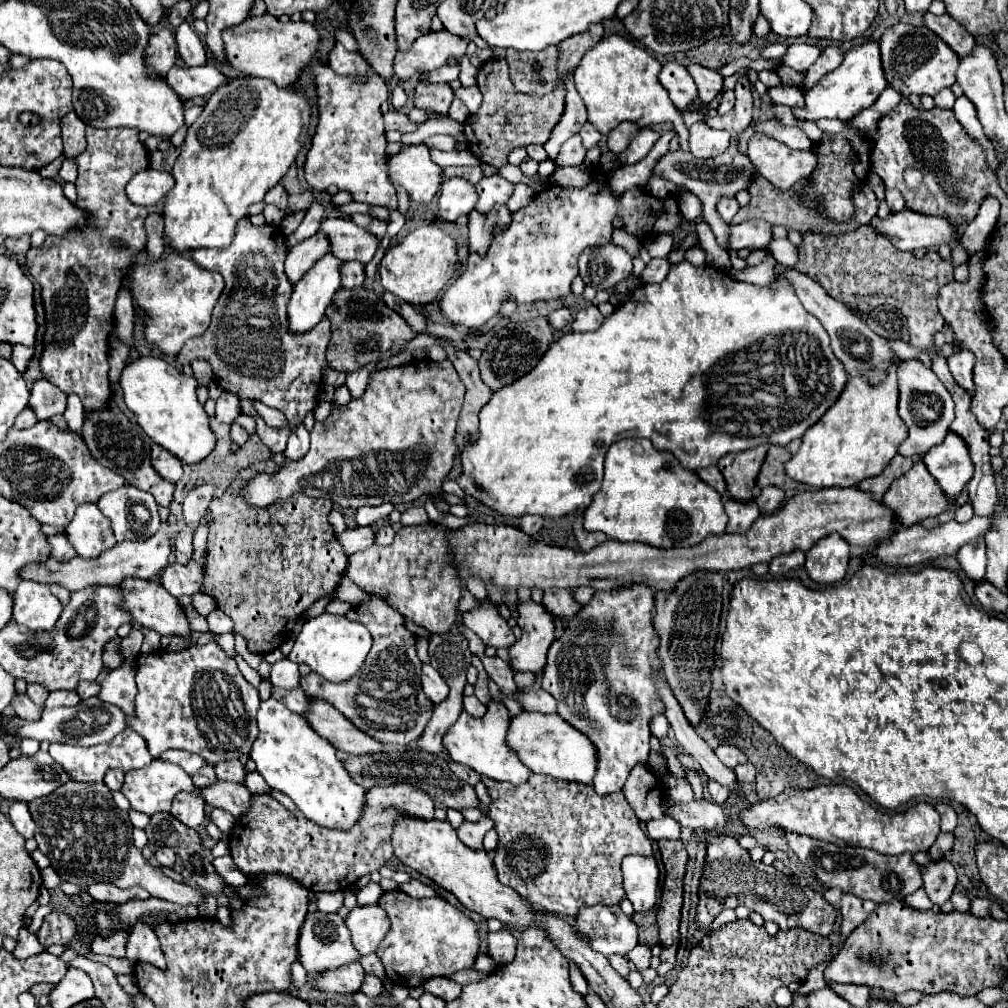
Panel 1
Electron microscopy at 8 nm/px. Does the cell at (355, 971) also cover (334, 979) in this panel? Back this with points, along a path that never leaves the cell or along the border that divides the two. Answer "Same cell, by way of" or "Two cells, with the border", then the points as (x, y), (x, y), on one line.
Same cell, by way of (344, 976)

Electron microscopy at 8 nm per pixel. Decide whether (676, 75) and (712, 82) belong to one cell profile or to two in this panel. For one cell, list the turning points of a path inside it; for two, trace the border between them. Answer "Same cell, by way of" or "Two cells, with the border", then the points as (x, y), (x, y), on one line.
Two cells, with the border (687, 67), (689, 74), (691, 74), (693, 80), (695, 81), (695, 86), (697, 87), (699, 98), (701, 99), (701, 102), (703, 104)

